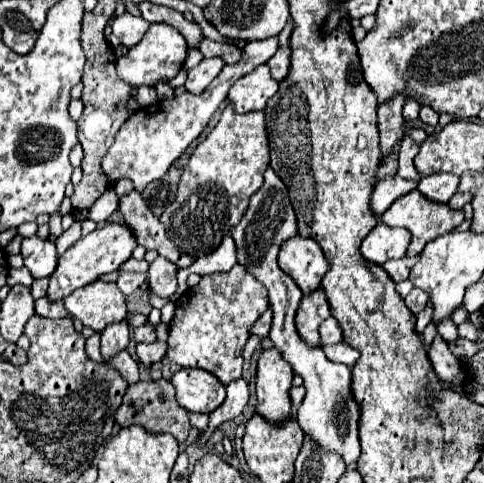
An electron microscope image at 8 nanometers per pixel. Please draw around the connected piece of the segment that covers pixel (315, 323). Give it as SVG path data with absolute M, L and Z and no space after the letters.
M322 290L312 292L310 296L304 296L300 302L300 308L296 312L296 330L308 344L320 346L320 334L318 326L330 316L330 306L326 300L326 294Z

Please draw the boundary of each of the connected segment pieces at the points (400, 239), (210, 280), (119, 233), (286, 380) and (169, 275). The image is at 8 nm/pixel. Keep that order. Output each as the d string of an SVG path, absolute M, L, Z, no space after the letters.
M382 222L362 242L362 256L374 264L384 264L390 258L402 258L410 244L410 232L404 228L390 228Z
M236 264L230 272L202 276L202 280L190 288L176 302L176 314L170 322L170 338L168 338L168 360L182 368L200 368L214 374L224 386L242 376L242 348L248 340L248 332L252 324L260 318L260 314L268 308L268 290L240 264Z
M106 224L100 226L100 230L96 228L94 232L90 232L88 236L80 238L78 242L74 242L58 260L56 270L50 276L50 284L46 290L46 298L56 302L66 298L68 294L72 294L74 290L88 286L92 282L96 282L102 274L106 272L114 272L120 268L120 264L124 264L132 252L136 248L136 240L134 234L130 232L128 226L120 226L120 224Z
M266 348L258 356L256 368L256 410L260 416L270 420L272 424L280 424L292 416L290 412L290 396L288 390L292 386L292 366L280 356L278 348Z
M158 256L150 264L150 270L148 270L148 282L150 282L152 292L158 294L158 296L162 296L162 298L172 296L176 292L176 288L178 288L176 272L178 272L176 264L172 264L166 258Z

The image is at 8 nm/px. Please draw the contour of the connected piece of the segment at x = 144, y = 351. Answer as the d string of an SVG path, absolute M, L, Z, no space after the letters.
M154 342L154 344L138 344L136 346L136 356L138 362L142 362L144 366L152 366L154 362L162 360L166 352L166 344L164 342Z

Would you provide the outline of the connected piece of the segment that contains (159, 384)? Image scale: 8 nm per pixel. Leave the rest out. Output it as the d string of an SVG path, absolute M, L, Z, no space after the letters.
M164 378L162 380L150 380L150 382L140 380L136 384L130 384L126 394L124 394L124 402L116 410L114 418L122 428L126 428L126 426L142 426L150 434L168 432L178 442L184 442L188 432L190 432L188 412L182 406L178 406L178 402L174 398L174 386L170 384L170 380L164 380Z

